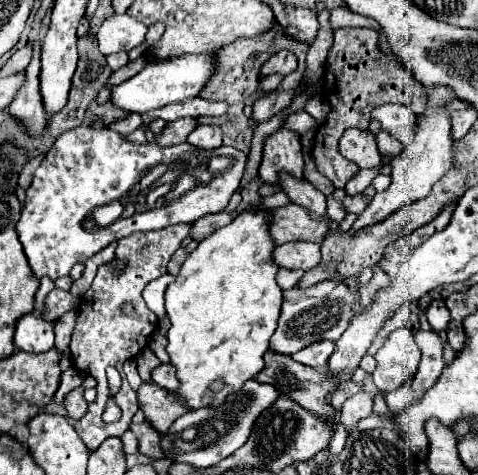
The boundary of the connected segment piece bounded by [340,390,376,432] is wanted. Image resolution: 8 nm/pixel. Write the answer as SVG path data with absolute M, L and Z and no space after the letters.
M376 390L372 392L358 392L354 396L350 396L344 404L342 404L342 416L340 422L342 426L352 432L356 428L356 424L372 414L372 398L376 396Z

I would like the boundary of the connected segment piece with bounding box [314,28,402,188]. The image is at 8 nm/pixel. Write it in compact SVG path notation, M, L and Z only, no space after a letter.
M338 28L334 30L334 46L326 60L324 72L324 96L332 110L314 138L314 158L316 168L322 172L336 188L344 188L346 182L358 172L358 166L346 160L338 150L338 140L346 128L370 128L370 110L396 102L402 104L402 66L390 62L378 50L378 32L372 28Z

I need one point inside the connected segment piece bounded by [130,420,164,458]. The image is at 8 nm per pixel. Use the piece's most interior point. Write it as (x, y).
(148, 436)

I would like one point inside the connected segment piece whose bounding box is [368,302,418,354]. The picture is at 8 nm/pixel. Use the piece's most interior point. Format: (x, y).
(406, 318)

